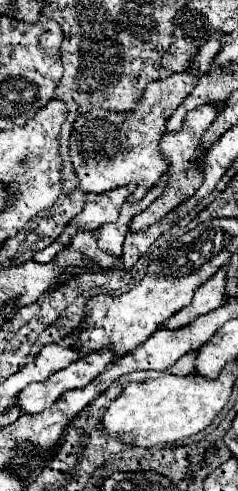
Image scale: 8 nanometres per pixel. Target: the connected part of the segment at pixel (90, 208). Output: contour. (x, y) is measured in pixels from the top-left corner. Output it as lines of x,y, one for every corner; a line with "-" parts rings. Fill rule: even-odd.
127,185
127,187
117,187
117,189
101,193
101,195
89,195
89,201
85,203
83,211
79,215
75,215
75,219
71,219
71,223
65,227
63,235
59,235
59,239
51,247
39,251
33,259
51,261
71,241
71,237
77,231
95,231
105,223
115,223
119,217
119,207
125,203
125,197
133,191
135,191
135,185

